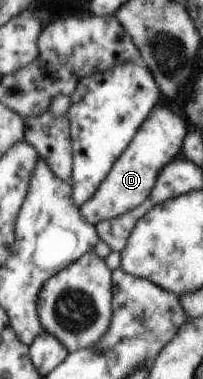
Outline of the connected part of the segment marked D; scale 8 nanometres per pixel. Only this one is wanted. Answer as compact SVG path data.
M159 104L151 110L151 118L143 122L143 130L139 130L139 138L134 138L131 146L117 161L103 186L91 201L79 207L80 214L86 222L95 226L137 209L153 192L158 175L175 157L181 156L182 146L187 135L187 120L175 112L171 106Z

